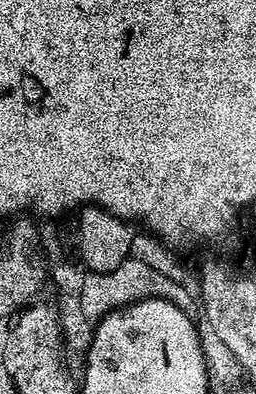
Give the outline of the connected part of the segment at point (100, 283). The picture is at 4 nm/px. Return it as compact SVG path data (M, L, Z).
M129 257L112 272L104 274L85 273L82 284L81 311L87 320L90 320L88 326L93 330L105 314L116 310L118 307L146 298L164 299L190 314L197 309L198 302L193 291L191 294L186 287L184 282L174 281L143 262Z

